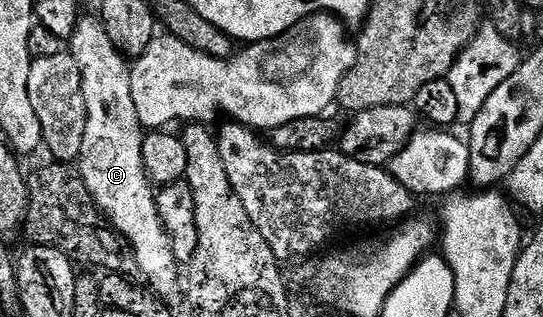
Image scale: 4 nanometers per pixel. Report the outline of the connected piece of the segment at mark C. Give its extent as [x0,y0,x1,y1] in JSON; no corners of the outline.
[69,17,181,300]

